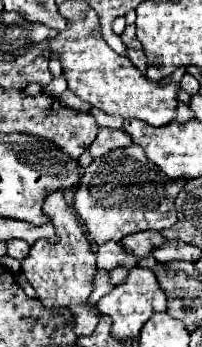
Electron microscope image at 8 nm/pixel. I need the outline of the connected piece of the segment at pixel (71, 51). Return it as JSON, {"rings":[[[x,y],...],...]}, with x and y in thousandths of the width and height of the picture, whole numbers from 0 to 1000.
{"rings":[[[376,78],[297,89],[267,112],[228,118],[248,159],[307,176],[307,205],[337,233],[337,256],[386,274],[406,291],[446,297],[475,314],[505,314],[545,337],[594,343],[693,343],[733,360],[822,360],[871,343],[871,262],[881,239],[772,245],[733,233],[624,164],[574,159],[535,124],[505,112],[495,84],[386,89]]]}

